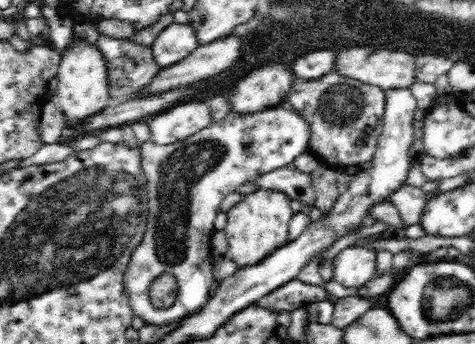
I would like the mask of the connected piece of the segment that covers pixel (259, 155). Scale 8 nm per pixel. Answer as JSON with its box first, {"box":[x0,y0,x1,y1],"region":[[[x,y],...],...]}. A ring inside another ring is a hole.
{"box":[123,106,310,327],"region":[[[279,106],[269,108],[265,111],[252,113],[248,116],[236,116],[236,114],[229,113],[227,117],[219,123],[210,124],[204,129],[198,131],[198,133],[195,133],[186,139],[176,141],[176,143],[158,145],[152,143],[150,140],[142,143],[139,147],[139,154],[140,171],[142,177],[144,178],[144,187],[146,190],[145,197],[147,197],[147,218],[145,232],[141,242],[134,248],[130,262],[127,265],[126,271],[123,275],[125,292],[127,293],[133,315],[140,317],[145,325],[159,325],[162,327],[162,325],[169,325],[170,323],[180,323],[181,319],[187,318],[189,315],[200,311],[200,308],[210,299],[210,287],[214,285],[214,274],[200,273],[200,271],[196,271],[196,269],[198,269],[198,265],[194,265],[194,263],[200,263],[200,261],[204,261],[206,257],[210,259],[210,239],[212,239],[212,234],[215,232],[213,223],[215,216],[218,215],[218,212],[220,212],[218,206],[220,205],[222,198],[226,197],[228,193],[233,192],[235,187],[238,187],[238,185],[247,183],[247,181],[252,179],[254,176],[291,165],[292,160],[295,157],[302,155],[302,153],[306,153],[306,151],[308,152],[308,149],[310,149],[310,124],[308,124],[306,117],[295,108],[290,111],[290,109],[283,109]],[[164,273],[169,273],[177,279],[177,298],[172,304],[172,307],[168,307],[168,309],[156,309],[149,300],[149,287],[152,285],[154,279],[160,277],[160,275],[164,275]]]}

